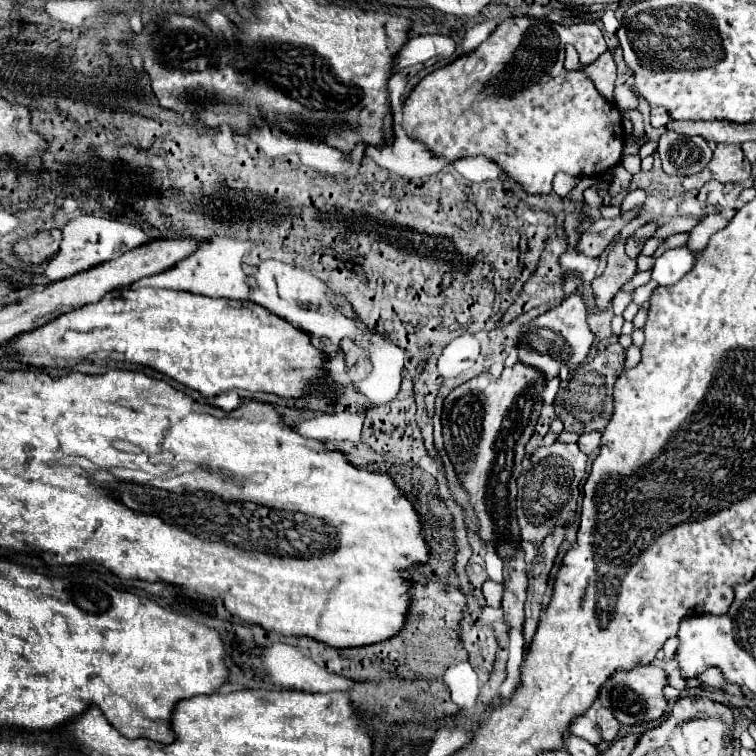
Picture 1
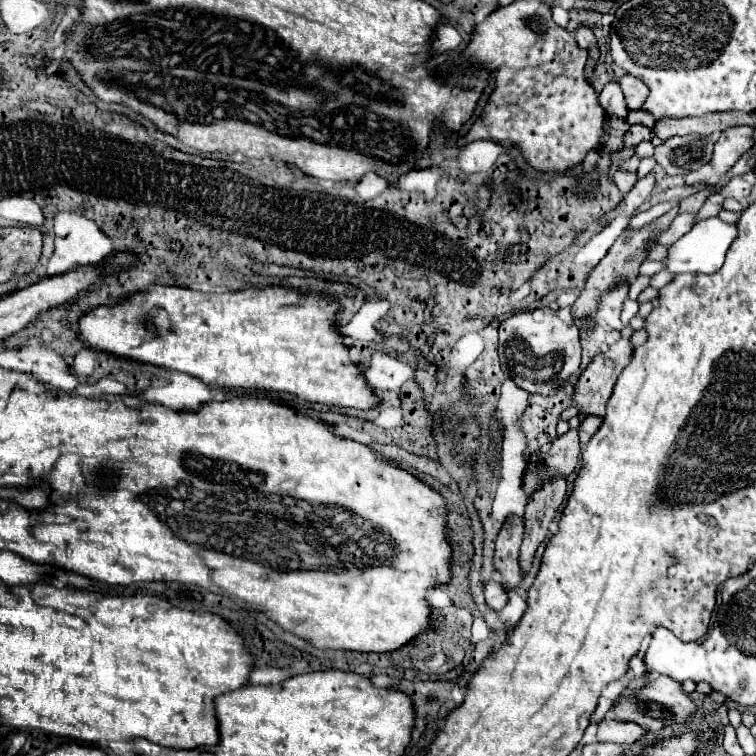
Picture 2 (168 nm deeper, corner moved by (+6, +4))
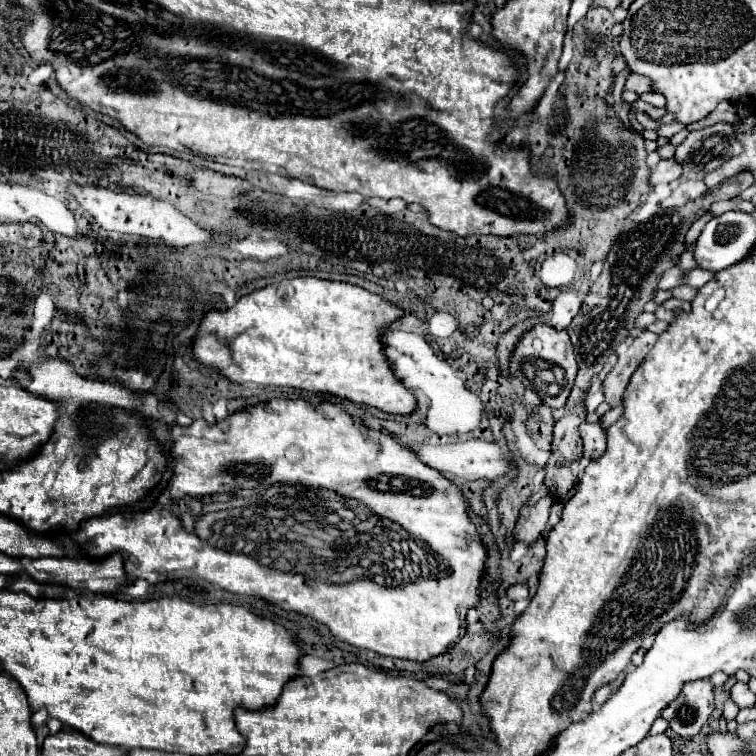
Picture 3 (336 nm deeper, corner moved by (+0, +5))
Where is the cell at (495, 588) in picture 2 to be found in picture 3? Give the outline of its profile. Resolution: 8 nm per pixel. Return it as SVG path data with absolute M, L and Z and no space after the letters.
M520 582L520 584L514 584L514 586L510 586L506 594L508 594L508 598L512 598L512 600L528 598L528 596L530 596L530 586L528 586L528 582Z

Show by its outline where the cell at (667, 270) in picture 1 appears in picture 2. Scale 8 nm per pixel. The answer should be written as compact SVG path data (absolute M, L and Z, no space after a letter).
M718 217L698 221L684 237L680 237L674 245L670 245L668 255L664 259L664 271L670 273L714 273L724 265L724 255L730 243L736 239L736 227L726 225Z

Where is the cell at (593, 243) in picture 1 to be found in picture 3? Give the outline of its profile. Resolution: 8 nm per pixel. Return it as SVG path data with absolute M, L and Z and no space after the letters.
M668 158L668 160L660 160L656 170L652 172L650 176L650 182L652 184L660 184L660 182L672 182L672 180L678 180L682 176L682 164L678 164L674 158Z

